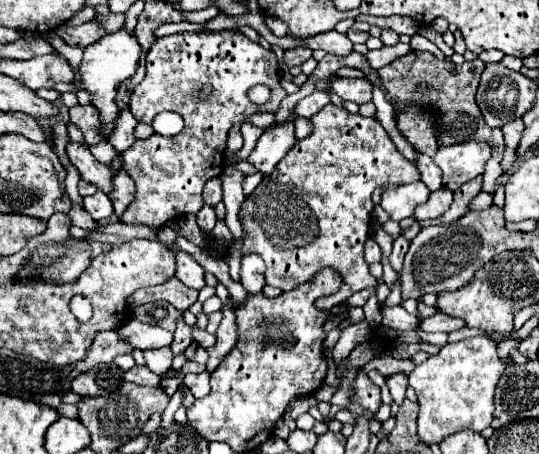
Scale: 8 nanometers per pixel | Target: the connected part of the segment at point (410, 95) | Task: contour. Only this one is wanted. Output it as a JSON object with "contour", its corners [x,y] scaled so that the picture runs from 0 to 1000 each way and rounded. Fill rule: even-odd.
{"contour":[[[759,115],[737,132],[729,132],[725,141],[703,150],[703,167],[707,181],[718,198],[718,216],[733,229],[755,229],[755,225],[770,225],[777,233],[803,233],[814,238],[814,317],[852,317],[852,313],[866,313],[866,308],[889,308],[889,313],[904,313],[915,326],[911,352],[904,361],[904,374],[896,383],[896,423],[918,432],[918,405],[922,392],[933,383],[933,374],[926,370],[926,352],[933,348],[933,330],[937,330],[937,308],[929,295],[929,282],[907,282],[881,229],[881,203],[885,203],[885,181],[889,167],[896,159],[900,141],[881,128],[878,137],[863,137],[855,145],[844,145],[837,132],[811,132],[800,115]],[[777,181],[788,181],[800,189],[796,207],[781,207],[774,211],[770,189]]]}

